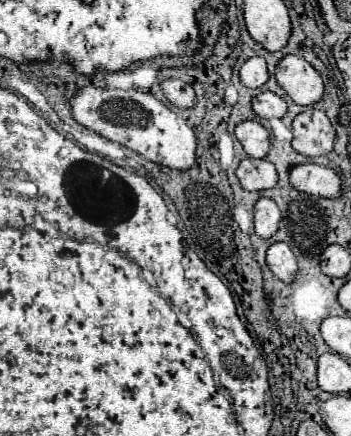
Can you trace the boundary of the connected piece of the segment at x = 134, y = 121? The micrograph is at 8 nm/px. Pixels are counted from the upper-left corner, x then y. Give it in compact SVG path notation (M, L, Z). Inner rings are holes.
M86 85L74 91L70 107L76 123L96 131L110 141L126 145L128 149L140 153L152 163L186 171L196 161L196 135L190 125L150 93L142 93L138 89L108 91L94 85Z

